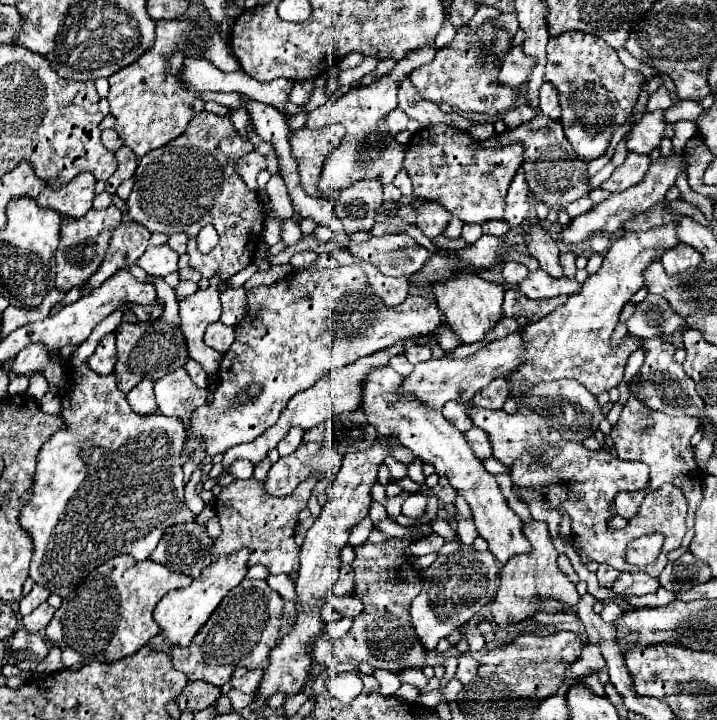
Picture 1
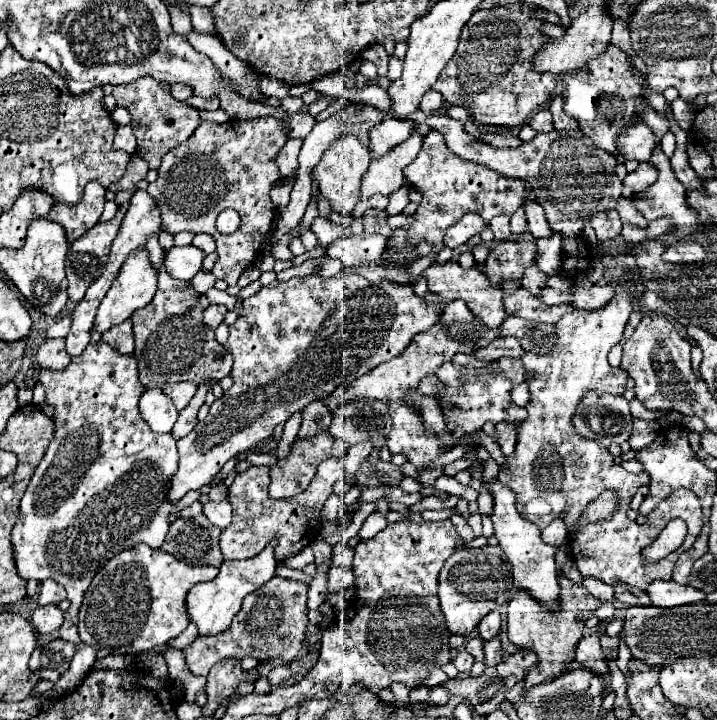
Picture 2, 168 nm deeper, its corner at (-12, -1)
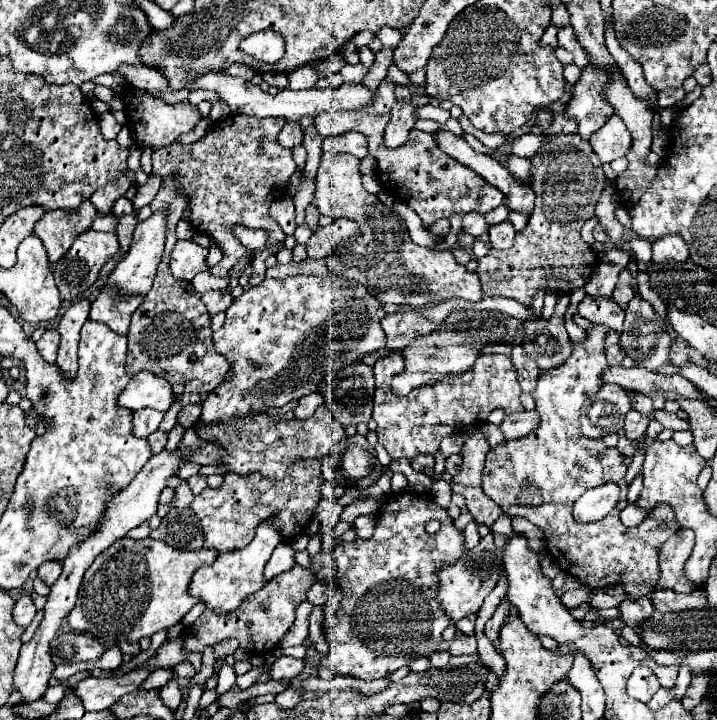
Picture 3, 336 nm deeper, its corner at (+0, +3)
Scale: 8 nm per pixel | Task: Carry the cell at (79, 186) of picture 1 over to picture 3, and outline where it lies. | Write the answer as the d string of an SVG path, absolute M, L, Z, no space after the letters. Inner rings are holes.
M84 199L76 211L68 209L52 209L36 221L34 233L42 239L50 263L56 263L72 245L80 231L86 231L96 215L90 199Z

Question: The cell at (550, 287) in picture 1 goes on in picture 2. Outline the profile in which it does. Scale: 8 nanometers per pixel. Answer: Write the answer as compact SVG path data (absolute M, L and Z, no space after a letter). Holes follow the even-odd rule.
M592 285L588 289L578 289L574 291L574 305L578 309L600 309L604 307L604 303L608 303L608 299L612 299L612 295L616 295L612 285L600 287L600 285Z

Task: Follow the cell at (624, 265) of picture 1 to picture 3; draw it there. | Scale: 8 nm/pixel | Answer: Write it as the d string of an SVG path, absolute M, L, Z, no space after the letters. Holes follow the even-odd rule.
M596 323L586 331L584 341L572 343L572 353L562 365L540 373L532 393L536 401L534 411L540 419L538 427L520 439L504 441L488 451L482 489L504 513L526 517L540 527L556 565L572 577L578 577L584 585L604 589L610 585L646 583L654 587L660 579L658 551L664 539L680 529L674 509L668 503L658 503L652 515L638 527L624 527L618 519L620 511L628 505L628 485L624 481L626 465L622 463L622 455L618 449L608 449L600 439L586 439L580 433L580 409L586 397L602 387L602 375L610 367L604 357L606 333L608 327ZM606 481L614 481L622 489L614 511L598 523L576 523L572 519L574 501L584 489ZM660 523L666 523L666 529L660 529Z

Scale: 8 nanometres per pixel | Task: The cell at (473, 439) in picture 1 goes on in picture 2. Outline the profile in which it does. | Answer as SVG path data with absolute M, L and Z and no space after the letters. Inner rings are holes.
M498 423L496 433L498 433L498 445L504 455L512 455L516 447L516 427L518 423Z

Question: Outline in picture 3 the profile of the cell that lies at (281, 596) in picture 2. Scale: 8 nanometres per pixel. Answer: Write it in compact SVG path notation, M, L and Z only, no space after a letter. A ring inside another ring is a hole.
M294 565L294 569L276 575L266 581L260 591L248 595L232 615L212 615L212 611L204 611L184 633L184 651L186 653L202 653L206 647L220 643L222 639L238 639L240 649L250 655L270 653L278 647L284 633L292 627L296 619L296 605L306 599L306 593L314 581L314 573L310 569L302 569Z

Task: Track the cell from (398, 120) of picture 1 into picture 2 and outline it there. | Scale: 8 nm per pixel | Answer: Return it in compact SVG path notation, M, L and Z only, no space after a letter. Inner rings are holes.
M384 117L378 125L372 127L370 131L370 143L368 143L368 151L374 157L382 157L384 153L388 153L392 147L396 147L398 143L404 143L410 133L414 129L412 121L404 121L404 119L390 119Z

